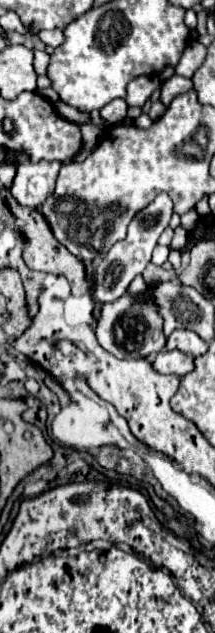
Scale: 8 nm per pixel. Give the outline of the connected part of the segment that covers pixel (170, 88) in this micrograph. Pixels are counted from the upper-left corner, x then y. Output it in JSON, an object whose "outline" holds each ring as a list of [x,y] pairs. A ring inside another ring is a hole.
{"outline":[[[175,74],[173,78],[169,78],[169,80],[163,84],[161,102],[163,102],[165,106],[169,106],[169,102],[171,102],[175,96],[179,96],[179,94],[183,94],[183,92],[189,92],[191,88],[193,88],[193,80]]]}

